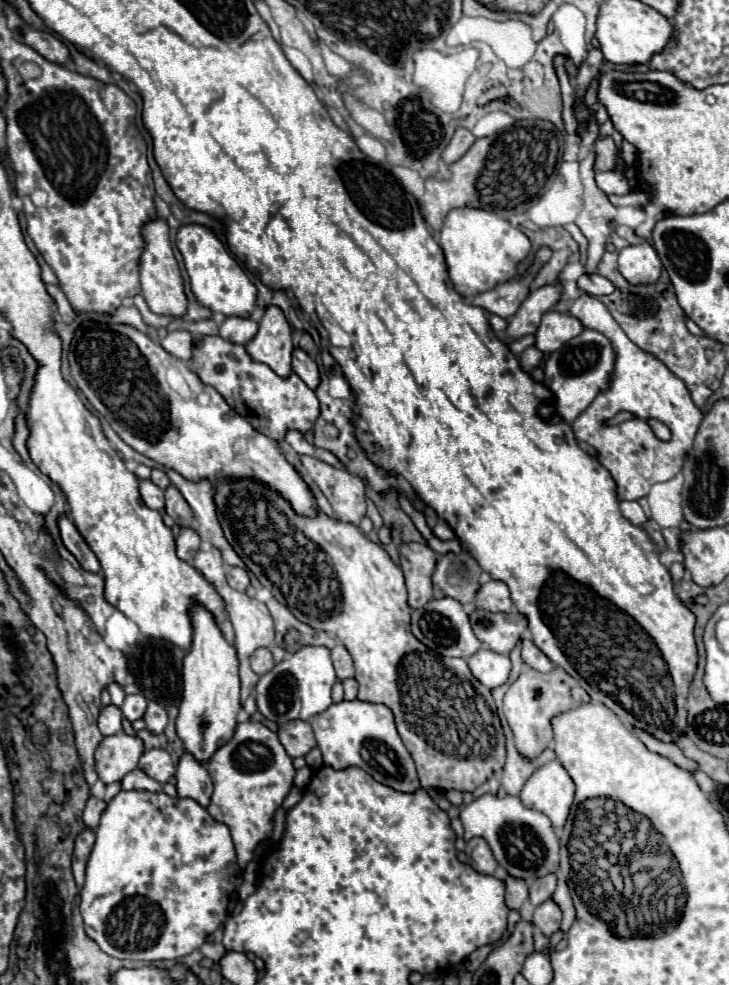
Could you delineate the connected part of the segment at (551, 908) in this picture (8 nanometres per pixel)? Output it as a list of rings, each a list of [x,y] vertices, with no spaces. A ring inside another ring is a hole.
[[[547,899],[545,903],[541,903],[535,909],[533,925],[539,927],[545,933],[545,937],[551,937],[551,933],[559,931],[559,925],[561,925],[561,909],[559,909],[559,905],[553,899]]]

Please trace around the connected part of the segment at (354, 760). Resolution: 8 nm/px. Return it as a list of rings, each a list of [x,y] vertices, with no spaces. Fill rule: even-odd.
[[[357,699],[341,701],[333,703],[327,711],[311,717],[309,723],[315,731],[317,747],[323,751],[325,765],[333,769],[359,767],[375,781],[401,793],[415,793],[417,789],[421,789],[415,763],[397,735],[391,709],[387,709],[385,705],[365,703]]]

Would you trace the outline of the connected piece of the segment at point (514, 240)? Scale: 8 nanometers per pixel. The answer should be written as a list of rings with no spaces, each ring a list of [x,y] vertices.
[[[469,207],[453,209],[445,217],[439,233],[439,245],[445,253],[453,287],[463,297],[479,295],[487,289],[493,289],[497,283],[511,281],[513,271],[521,261],[525,261],[531,249],[529,237],[519,227],[513,227],[509,221],[491,211]]]

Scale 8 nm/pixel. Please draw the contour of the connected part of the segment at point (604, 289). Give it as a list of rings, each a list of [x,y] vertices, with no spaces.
[[[583,273],[579,279],[577,279],[577,287],[589,295],[609,295],[615,291],[613,283],[605,277],[601,277],[599,273],[593,273],[593,275],[587,275]]]

